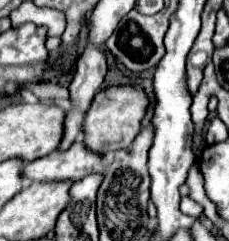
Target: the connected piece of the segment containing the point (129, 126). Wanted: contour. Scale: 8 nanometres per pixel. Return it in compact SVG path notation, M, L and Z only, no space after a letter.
M114 85L114 87L102 89L94 97L92 109L88 111L88 117L84 123L86 147L98 153L112 153L112 151L128 147L140 131L140 121L148 111L148 105L150 105L150 99L140 85Z

